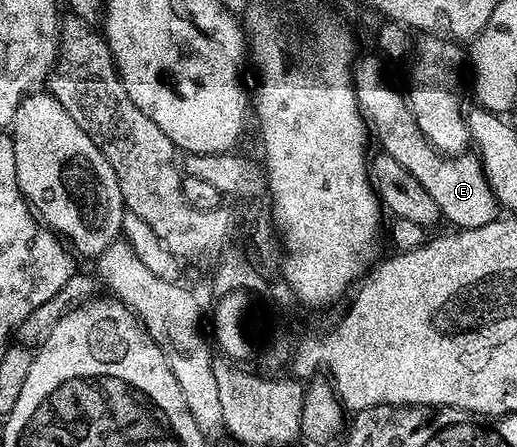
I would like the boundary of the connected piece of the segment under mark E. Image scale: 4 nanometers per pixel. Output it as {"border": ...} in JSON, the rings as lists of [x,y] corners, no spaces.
{"border":[[[359,55],[352,69],[354,73],[354,93],[358,99],[358,109],[366,117],[369,131],[379,140],[381,151],[387,152],[424,190],[436,201],[442,211],[442,220],[455,229],[488,226],[488,222],[499,219],[500,205],[488,186],[488,178],[482,169],[482,161],[474,154],[443,156],[420,134],[420,126],[412,118],[407,97],[386,84],[378,84],[378,60],[374,56]]]}

